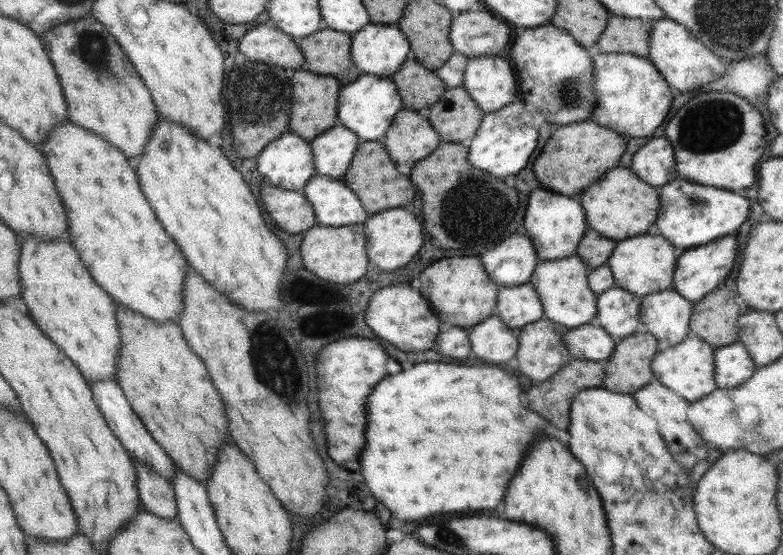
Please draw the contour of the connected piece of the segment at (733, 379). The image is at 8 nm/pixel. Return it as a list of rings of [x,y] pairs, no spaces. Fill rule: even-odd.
[[[738,340],[714,349],[713,367],[716,388],[723,390],[743,384],[757,369],[749,353]]]

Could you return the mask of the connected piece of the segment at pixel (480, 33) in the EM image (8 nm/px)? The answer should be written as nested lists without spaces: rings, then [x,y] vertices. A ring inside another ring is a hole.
[[[465,12],[453,15],[448,39],[454,52],[466,56],[498,55],[508,46],[511,30],[503,20],[495,20],[491,12]]]

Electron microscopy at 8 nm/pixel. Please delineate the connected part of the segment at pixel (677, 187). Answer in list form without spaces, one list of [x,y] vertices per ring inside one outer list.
[[[682,178],[673,179],[667,186],[661,186],[657,194],[657,232],[675,248],[693,248],[725,237],[729,232],[737,230],[749,214],[749,204],[743,196],[733,191],[687,182]]]

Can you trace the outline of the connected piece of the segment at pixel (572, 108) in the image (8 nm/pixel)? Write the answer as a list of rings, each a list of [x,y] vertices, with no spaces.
[[[552,25],[523,30],[513,40],[507,60],[516,74],[516,87],[522,102],[533,104],[551,124],[566,125],[587,120],[595,106],[595,97],[592,93],[592,59],[589,60],[585,49],[577,46],[569,33]]]

